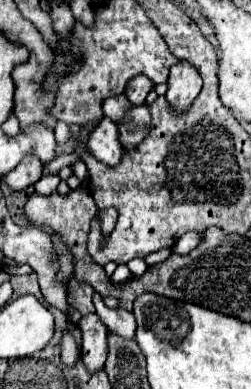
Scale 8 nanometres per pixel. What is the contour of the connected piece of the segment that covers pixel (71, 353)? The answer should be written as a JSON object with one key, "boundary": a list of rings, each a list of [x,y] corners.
{"boundary":[[[64,328],[64,332],[62,332],[62,342],[60,342],[60,360],[64,362],[64,366],[72,368],[72,366],[78,362],[80,356],[82,356],[80,344],[76,344],[74,336],[70,334],[70,328]]]}

